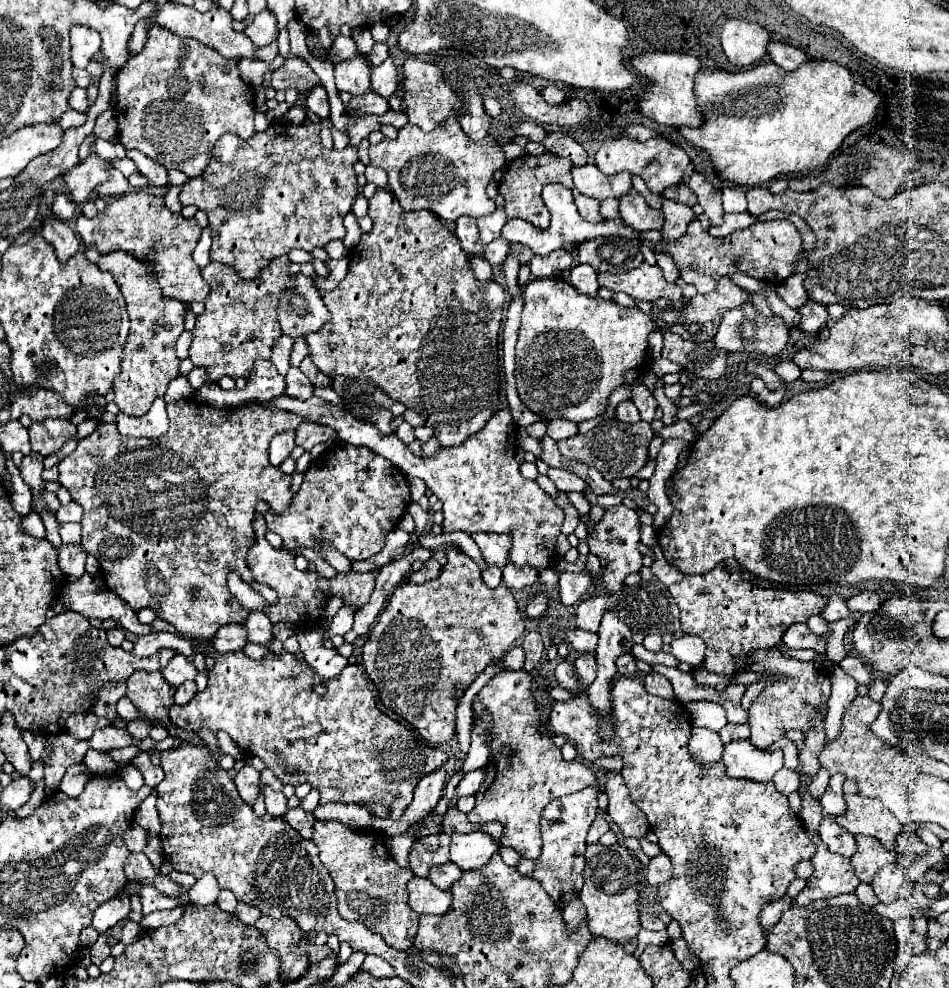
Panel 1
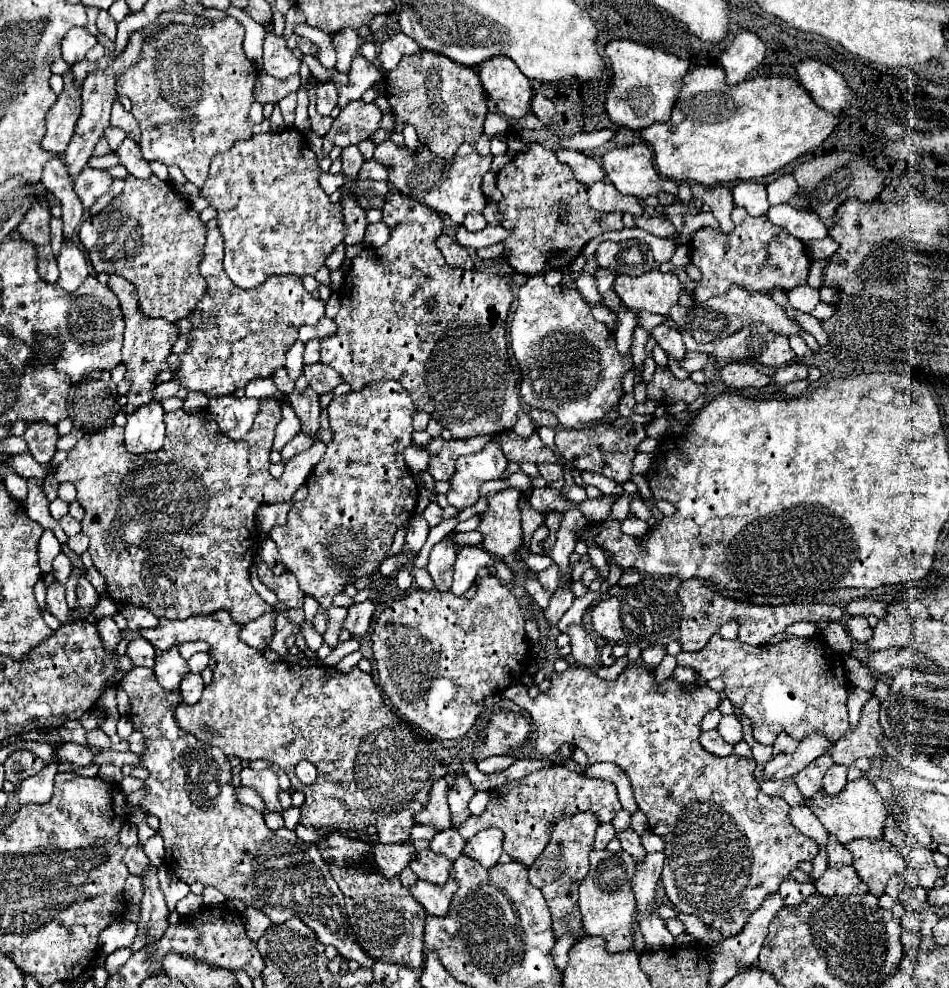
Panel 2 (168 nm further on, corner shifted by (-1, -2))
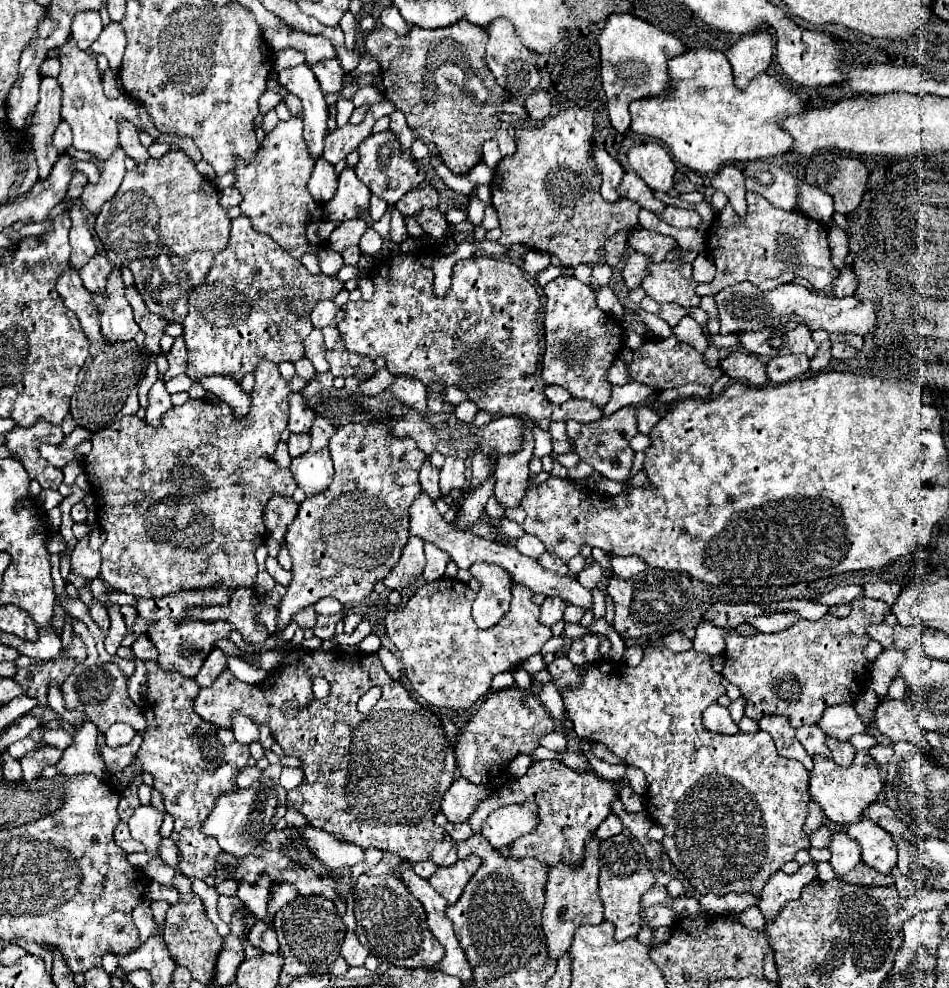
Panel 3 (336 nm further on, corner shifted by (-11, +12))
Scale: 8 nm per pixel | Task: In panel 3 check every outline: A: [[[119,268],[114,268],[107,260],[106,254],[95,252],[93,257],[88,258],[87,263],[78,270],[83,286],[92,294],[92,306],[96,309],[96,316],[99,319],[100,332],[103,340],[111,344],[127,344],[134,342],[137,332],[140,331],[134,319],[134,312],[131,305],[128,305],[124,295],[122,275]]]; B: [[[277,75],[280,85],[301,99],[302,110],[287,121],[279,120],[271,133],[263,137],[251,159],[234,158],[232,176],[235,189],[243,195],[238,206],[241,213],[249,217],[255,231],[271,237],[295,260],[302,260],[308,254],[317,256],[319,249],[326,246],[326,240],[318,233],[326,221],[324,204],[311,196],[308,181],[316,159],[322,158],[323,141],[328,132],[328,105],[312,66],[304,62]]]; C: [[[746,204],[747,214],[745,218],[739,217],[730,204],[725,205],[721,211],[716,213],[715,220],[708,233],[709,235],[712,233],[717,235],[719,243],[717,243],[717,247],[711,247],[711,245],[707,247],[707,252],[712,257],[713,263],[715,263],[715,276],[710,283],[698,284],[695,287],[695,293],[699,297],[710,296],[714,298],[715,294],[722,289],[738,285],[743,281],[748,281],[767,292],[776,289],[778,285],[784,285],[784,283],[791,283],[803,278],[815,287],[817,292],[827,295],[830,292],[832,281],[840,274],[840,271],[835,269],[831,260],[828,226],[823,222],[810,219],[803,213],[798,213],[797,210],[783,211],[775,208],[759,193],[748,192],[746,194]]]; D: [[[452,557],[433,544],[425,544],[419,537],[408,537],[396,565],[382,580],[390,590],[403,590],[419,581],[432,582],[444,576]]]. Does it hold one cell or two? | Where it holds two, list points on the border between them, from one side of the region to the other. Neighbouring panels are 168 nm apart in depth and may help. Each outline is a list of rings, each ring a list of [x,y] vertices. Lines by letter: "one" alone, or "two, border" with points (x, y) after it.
A: two, border (113, 267), (106, 276), (104, 292), (94, 292), (92, 294)
B: two, border (299, 115), (302, 123), (303, 140), (306, 143), (308, 152), (315, 159)
C: one
D: two, border (425, 544), (423, 546), (425, 563), (420, 576), (421, 580)

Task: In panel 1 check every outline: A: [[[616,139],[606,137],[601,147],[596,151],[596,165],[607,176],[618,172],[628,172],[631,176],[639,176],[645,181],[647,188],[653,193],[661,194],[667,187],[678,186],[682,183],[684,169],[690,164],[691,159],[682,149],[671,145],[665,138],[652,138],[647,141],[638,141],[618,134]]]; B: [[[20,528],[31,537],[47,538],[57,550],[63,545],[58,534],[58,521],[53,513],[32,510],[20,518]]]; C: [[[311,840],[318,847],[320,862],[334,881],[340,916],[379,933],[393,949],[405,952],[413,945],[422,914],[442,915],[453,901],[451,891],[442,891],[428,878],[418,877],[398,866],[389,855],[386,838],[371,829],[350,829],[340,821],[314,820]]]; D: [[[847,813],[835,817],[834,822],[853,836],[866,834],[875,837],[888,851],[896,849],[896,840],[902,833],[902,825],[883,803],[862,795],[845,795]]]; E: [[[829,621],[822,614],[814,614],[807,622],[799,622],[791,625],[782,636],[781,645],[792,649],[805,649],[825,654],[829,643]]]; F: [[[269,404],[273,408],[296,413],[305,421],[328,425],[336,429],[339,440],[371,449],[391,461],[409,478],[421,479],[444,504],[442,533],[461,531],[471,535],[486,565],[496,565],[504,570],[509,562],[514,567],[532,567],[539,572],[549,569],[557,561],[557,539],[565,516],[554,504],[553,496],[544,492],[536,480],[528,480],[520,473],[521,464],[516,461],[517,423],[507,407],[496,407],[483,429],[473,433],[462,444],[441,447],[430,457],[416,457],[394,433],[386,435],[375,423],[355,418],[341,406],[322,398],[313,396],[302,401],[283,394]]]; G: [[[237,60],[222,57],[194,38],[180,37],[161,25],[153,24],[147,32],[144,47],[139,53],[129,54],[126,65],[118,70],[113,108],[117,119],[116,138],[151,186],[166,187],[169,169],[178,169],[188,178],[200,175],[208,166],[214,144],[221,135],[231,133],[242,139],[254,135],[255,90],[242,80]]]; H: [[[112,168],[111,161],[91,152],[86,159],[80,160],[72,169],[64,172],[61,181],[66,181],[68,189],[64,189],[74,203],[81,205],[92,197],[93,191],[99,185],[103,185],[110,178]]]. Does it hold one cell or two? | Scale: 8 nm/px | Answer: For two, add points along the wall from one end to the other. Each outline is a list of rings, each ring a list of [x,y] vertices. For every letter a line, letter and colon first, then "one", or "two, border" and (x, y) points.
A: one
B: two, border (35, 511), (39, 514), (42, 521), (45, 537)
C: two, border (415, 876), (407, 883), (406, 903), (419, 915)
D: one
E: two, border (807, 622), (807, 626), (816, 634), (827, 636)
F: two, border (473, 536), (476, 532), (507, 534), (511, 541), (508, 550), (509, 561)
G: two, border (127, 150), (140, 150), (146, 156), (159, 162), (167, 170)
H: one

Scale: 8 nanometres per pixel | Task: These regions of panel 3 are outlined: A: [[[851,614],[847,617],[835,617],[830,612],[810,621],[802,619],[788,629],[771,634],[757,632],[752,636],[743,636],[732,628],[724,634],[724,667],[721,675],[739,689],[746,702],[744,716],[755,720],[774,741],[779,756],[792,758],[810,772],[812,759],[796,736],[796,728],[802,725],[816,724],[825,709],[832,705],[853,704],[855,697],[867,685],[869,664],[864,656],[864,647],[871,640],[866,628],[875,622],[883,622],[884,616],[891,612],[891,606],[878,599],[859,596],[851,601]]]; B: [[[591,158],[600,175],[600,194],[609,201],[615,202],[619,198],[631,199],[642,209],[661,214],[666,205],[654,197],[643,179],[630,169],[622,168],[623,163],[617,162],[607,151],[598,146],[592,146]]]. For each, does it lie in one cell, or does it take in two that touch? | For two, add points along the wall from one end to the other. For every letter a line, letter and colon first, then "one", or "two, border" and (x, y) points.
A: two, border (757, 721), (765, 716), (784, 715), (795, 728)
B: two, border (625, 169), (615, 189), (620, 197)

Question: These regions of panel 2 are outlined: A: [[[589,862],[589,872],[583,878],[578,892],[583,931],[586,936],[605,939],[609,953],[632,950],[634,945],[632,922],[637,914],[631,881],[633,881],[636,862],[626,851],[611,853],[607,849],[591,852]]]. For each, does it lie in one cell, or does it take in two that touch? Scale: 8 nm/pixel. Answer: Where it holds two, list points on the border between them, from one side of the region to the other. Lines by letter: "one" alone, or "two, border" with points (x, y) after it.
A: one

